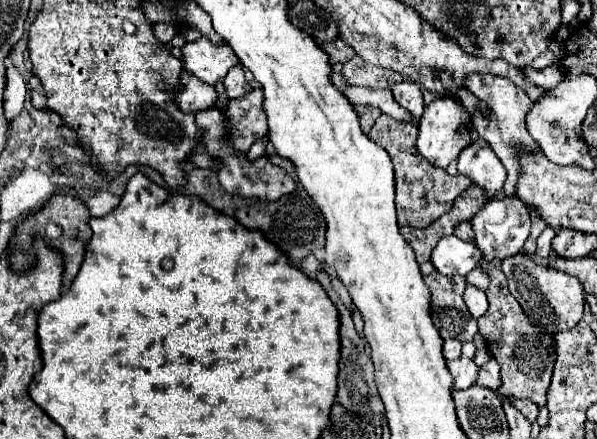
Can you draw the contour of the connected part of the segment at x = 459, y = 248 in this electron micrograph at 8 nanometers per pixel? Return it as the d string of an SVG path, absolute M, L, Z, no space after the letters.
M449 235L449 237L443 237L433 249L431 263L439 273L447 277L453 277L453 275L465 277L469 271L473 271L479 265L479 257L483 255L479 253L479 247L475 245L475 241L463 241L455 235Z

